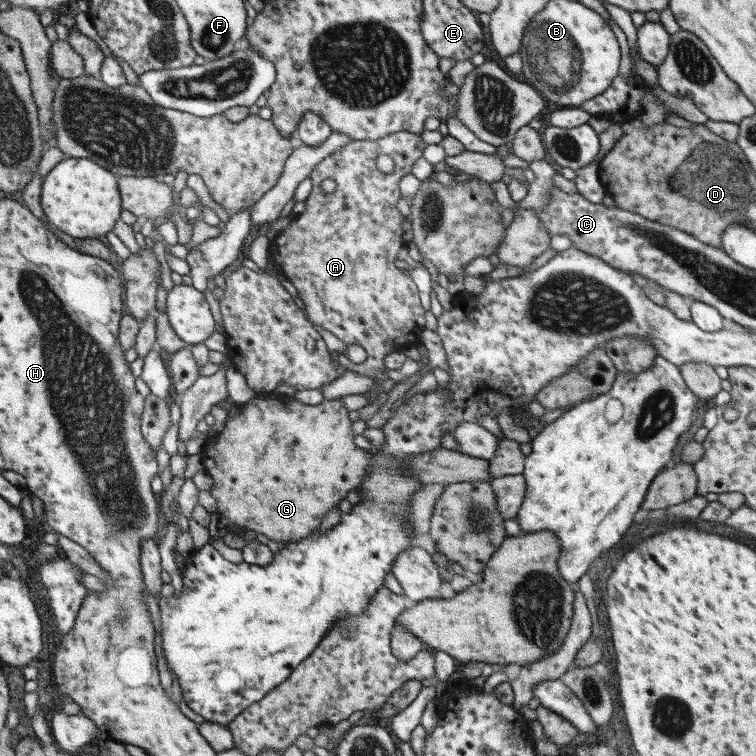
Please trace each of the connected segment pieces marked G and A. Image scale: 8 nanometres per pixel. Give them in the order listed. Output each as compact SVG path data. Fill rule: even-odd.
M256 395L256 397L246 404L240 405L243 407L243 412L230 418L226 424L225 429L217 435L217 442L213 447L204 448L204 469L213 478L214 484L212 486L212 497L218 504L218 512L229 520L232 530L251 530L256 533L266 535L272 540L276 540L280 544L288 541L299 541L305 536L310 535L313 531L318 529L322 523L322 519L329 513L329 510L338 508L342 500L346 500L350 491L357 491L362 484L362 481L371 473L373 469L373 462L375 461L375 452L358 448L354 442L354 431L352 431L352 421L348 417L348 410L341 401L341 397L336 399L324 399L318 405L306 405L298 403L294 398L284 402L280 398L263 399Z
M400 131L378 140L356 140L346 144L342 150L330 154L312 169L309 176L312 191L305 200L307 207L294 219L284 232L272 234L270 255L276 268L294 284L298 298L305 304L307 318L316 326L332 332L346 345L358 344L367 352L363 363L352 363L346 353L338 351L339 365L360 376L369 376L375 382L388 378L384 356L394 351L403 351L420 344L426 311L420 303L419 290L414 280L396 267L396 260L404 260L409 268L419 268L422 262L414 261L408 253L407 243L402 239L404 216L396 203L400 200L400 180L412 172L412 165L423 157L426 142L413 132ZM378 155L388 155L394 161L394 169L386 174L378 169ZM327 178L336 183L334 192L324 192L321 184Z

